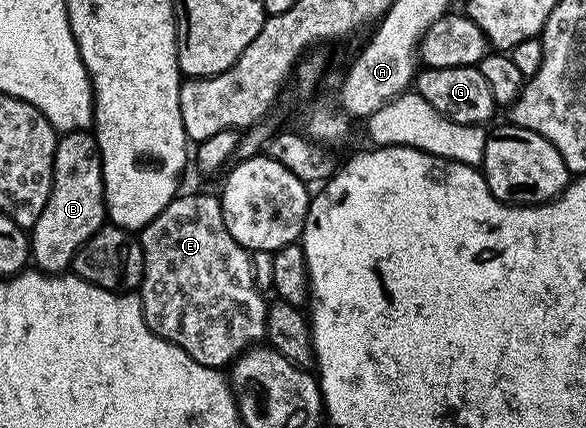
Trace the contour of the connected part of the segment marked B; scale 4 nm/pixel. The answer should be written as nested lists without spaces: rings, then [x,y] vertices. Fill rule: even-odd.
[[[89,130],[66,132],[57,141],[53,163],[53,189],[47,198],[47,206],[43,206],[43,214],[39,214],[39,222],[35,222],[29,236],[32,263],[43,272],[64,273],[72,265],[73,255],[83,246],[83,242],[87,242],[87,238],[95,235],[100,228],[106,227],[106,224],[105,183],[96,135]]]

